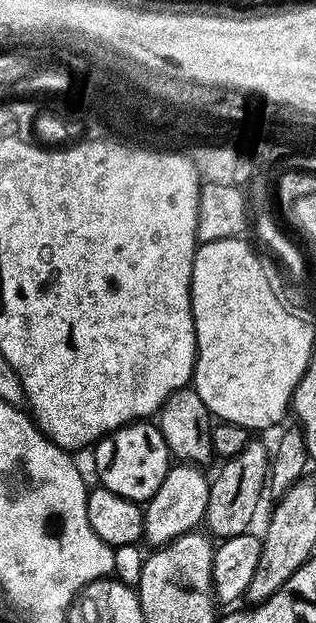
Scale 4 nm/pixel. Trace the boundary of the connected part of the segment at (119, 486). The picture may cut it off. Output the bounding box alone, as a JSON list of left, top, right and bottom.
[94,422,173,502]

